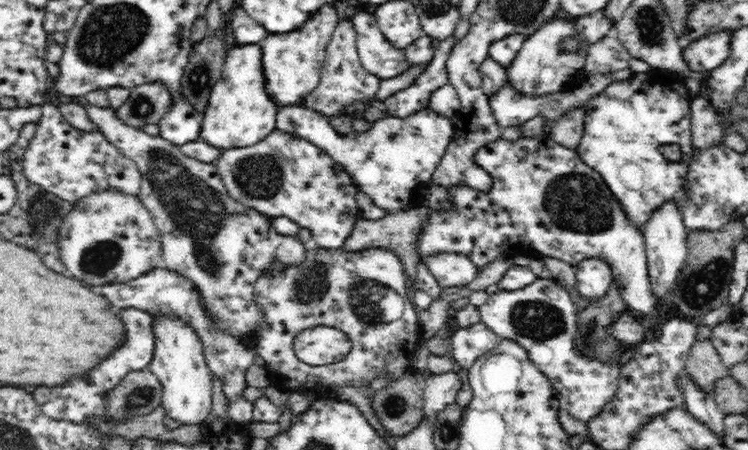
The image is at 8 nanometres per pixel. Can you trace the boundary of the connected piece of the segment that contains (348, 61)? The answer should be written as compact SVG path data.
M346 17L338 21L328 43L326 56L320 69L319 83L308 96L304 96L302 104L312 110L321 112L327 117L334 116L344 112L346 104L355 100L372 98L378 90L380 81L381 79L370 74L362 66L357 53L356 29L352 25L352 19Z

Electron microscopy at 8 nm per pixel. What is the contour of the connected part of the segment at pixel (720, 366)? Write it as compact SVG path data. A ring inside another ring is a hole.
M709 338L698 339L692 345L685 360L684 372L704 391L708 391L708 388L719 380L729 378L729 369Z

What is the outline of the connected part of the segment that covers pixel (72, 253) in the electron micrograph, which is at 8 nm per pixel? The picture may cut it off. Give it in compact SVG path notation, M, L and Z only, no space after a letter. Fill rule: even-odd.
M102 188L74 201L71 206L67 218L57 230L55 239L60 249L60 261L68 266L66 270L72 276L92 286L104 286L114 282L124 284L162 265L160 229L157 229L152 214L136 194L127 194L116 188Z

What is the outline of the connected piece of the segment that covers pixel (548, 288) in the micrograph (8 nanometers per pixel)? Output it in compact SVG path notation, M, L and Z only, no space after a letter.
M537 278L520 290L498 289L478 307L479 323L502 340L511 339L527 350L531 361L554 385L559 408L578 420L587 422L596 417L615 395L622 361L602 361L584 356L576 350L579 312L570 299L568 289L552 278Z

